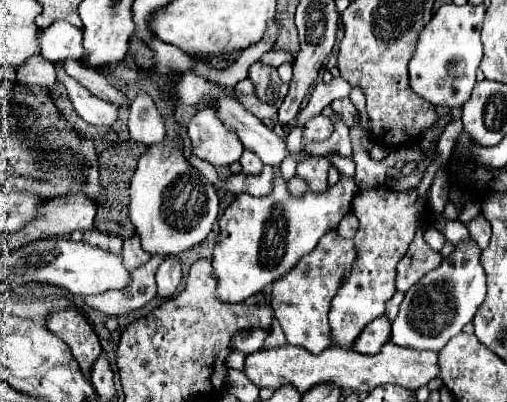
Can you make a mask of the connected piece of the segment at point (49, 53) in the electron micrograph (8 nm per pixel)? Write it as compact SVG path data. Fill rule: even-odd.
M66 21L52 23L40 35L42 57L48 61L62 61L62 59L82 59L82 31Z

